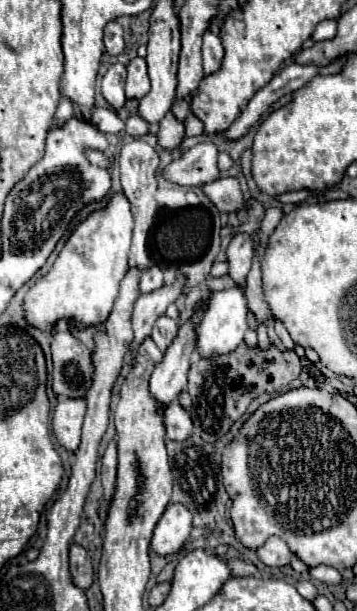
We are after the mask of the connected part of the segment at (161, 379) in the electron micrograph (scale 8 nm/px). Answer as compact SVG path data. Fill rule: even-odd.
M212 293L204 295L196 307L194 315L180 325L176 339L168 347L164 359L156 365L152 377L150 377L150 391L160 401L160 409L164 409L174 397L180 395L180 391L188 383L188 371L190 371L190 357L196 349L196 327L202 319L202 313L206 309L206 303Z

